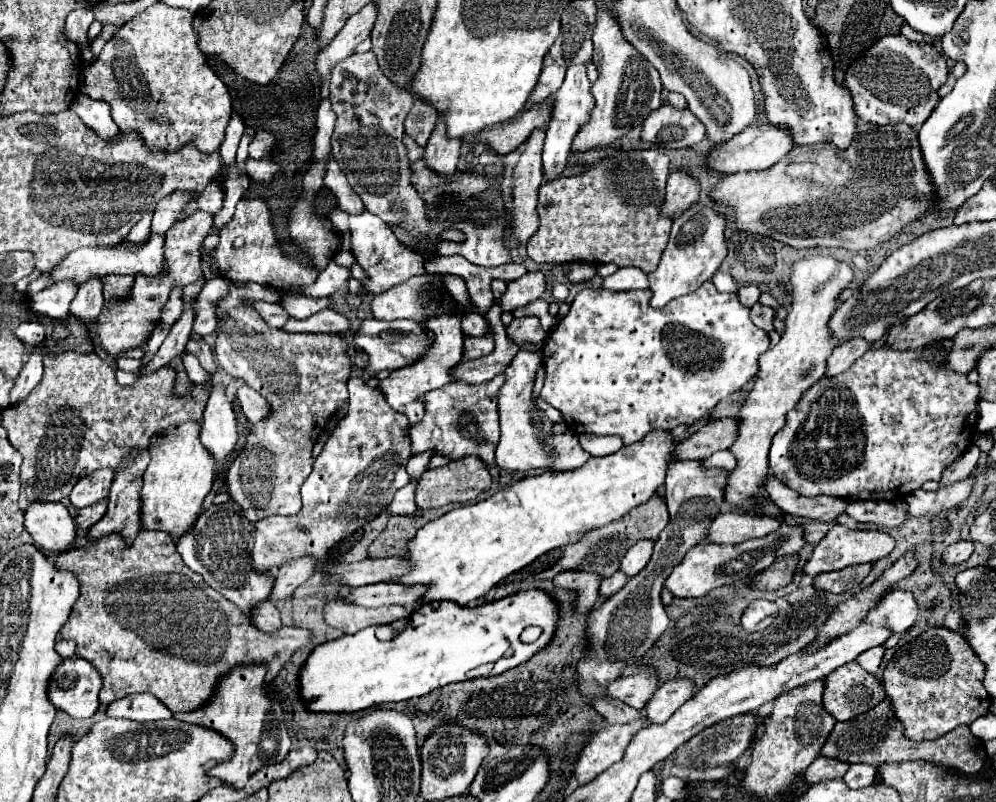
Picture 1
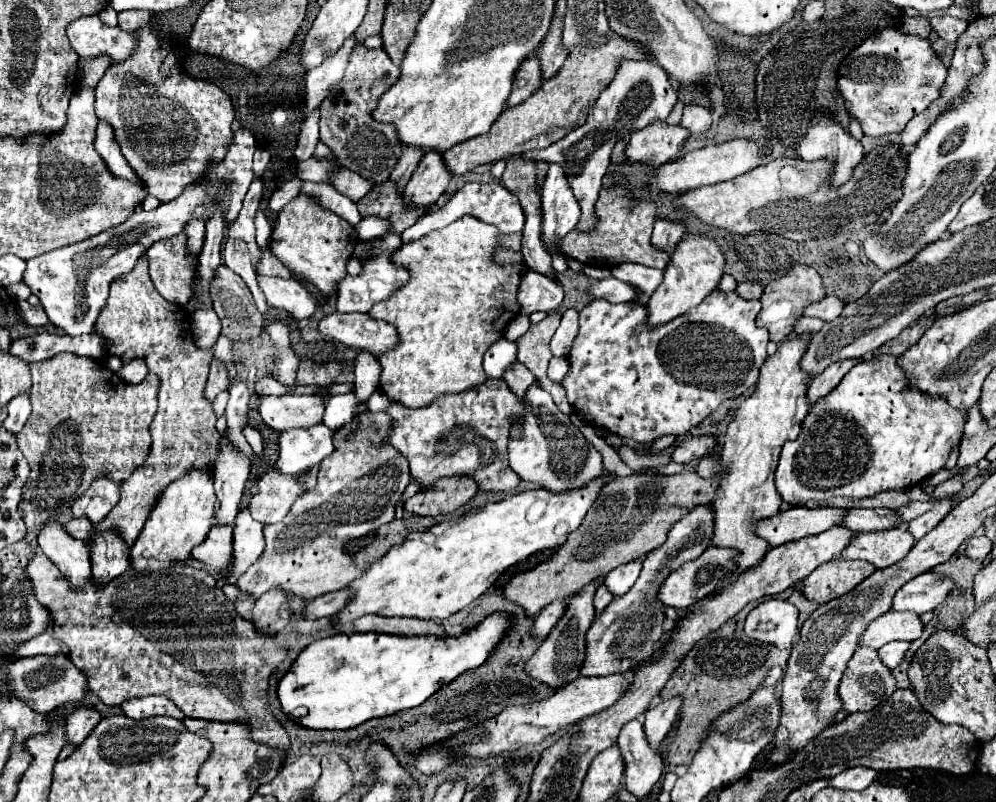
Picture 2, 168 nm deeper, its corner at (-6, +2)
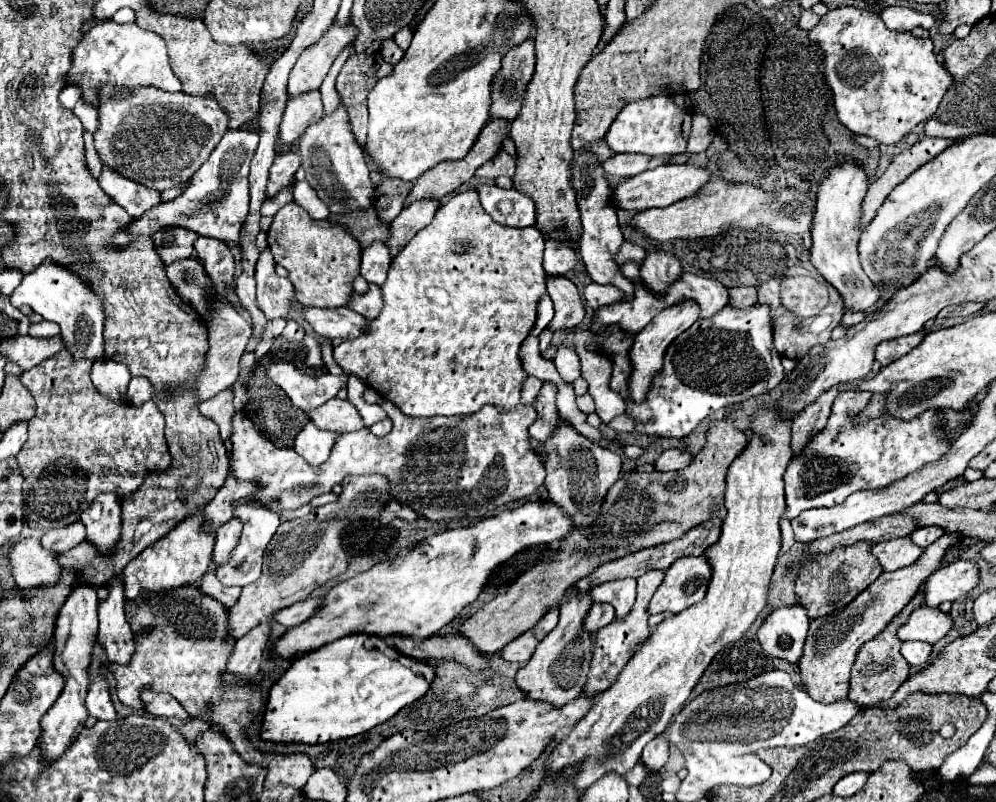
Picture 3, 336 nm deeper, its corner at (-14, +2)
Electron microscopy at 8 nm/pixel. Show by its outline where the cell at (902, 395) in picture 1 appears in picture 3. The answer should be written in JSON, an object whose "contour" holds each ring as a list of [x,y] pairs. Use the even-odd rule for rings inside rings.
{"contour":[[[859,388],[841,392],[835,398],[827,426],[815,434],[815,438],[811,438],[811,442],[787,464],[783,476],[787,508],[783,518],[793,520],[803,510],[841,504],[853,492],[889,486],[925,464],[939,460],[951,448],[937,408],[925,410],[913,420],[883,414],[879,418],[859,422],[859,414],[869,406],[869,402],[871,392],[861,392]]]}

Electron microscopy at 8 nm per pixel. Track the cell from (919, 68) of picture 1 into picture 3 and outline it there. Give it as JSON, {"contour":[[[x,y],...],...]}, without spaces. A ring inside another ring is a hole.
{"contour":[[[855,6],[829,10],[821,16],[819,24],[809,30],[809,38],[825,50],[825,76],[833,90],[837,118],[853,130],[853,134],[873,136],[881,144],[895,144],[917,124],[929,120],[947,94],[947,88],[953,86],[951,74],[935,58],[931,38],[915,38],[911,32],[889,30],[881,16],[873,12]]]}

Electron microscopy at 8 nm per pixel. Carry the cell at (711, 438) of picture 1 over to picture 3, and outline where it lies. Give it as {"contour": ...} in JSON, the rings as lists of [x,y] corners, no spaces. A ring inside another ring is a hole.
{"contour":[[[671,448],[671,450],[665,450],[657,462],[655,462],[655,468],[659,472],[667,472],[667,470],[683,470],[683,466],[689,466],[693,460],[693,454],[685,448]]]}

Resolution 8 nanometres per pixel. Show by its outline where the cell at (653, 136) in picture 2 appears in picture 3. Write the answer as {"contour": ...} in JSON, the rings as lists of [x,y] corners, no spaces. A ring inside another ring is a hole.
{"contour":[[[617,154],[611,160],[603,162],[603,168],[607,174],[629,178],[635,174],[641,174],[645,170],[657,168],[661,164],[667,164],[669,158],[647,158],[647,154]]]}

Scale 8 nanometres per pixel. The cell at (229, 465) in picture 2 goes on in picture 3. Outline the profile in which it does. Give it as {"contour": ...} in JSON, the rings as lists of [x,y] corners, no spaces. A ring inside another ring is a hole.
{"contour":[[[233,518],[231,522],[225,522],[219,530],[217,530],[217,542],[215,542],[215,550],[213,550],[213,562],[215,566],[221,566],[227,562],[231,550],[237,546],[241,534],[241,522],[239,518]]]}

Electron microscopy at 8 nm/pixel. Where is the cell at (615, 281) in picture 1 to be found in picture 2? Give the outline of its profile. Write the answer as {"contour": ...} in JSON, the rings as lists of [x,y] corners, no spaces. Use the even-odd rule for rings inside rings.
{"contour":[[[605,278],[605,280],[593,282],[589,286],[589,294],[591,298],[603,298],[611,304],[631,302],[631,298],[635,298],[635,290],[631,290],[631,286],[627,286],[625,282],[619,282],[617,278]]]}

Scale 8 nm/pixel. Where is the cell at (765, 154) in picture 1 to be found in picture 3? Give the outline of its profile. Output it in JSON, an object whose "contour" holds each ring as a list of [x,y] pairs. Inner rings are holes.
{"contour":[[[665,164],[659,166],[655,170],[647,170],[641,172],[637,176],[631,176],[627,180],[623,180],[619,184],[619,188],[615,188],[613,196],[615,196],[615,206],[619,208],[627,208],[627,210],[647,210],[647,208],[663,208],[667,204],[673,204],[681,198],[689,198],[693,194],[697,194],[697,190],[701,190],[703,186],[709,184],[709,180],[713,178],[713,172],[707,166],[695,166],[695,164]]]}

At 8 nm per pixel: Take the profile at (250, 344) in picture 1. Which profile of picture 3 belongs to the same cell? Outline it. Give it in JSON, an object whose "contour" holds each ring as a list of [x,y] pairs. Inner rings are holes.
{"contour":[[[197,238],[195,254],[203,260],[203,266],[213,280],[215,292],[229,300],[237,310],[243,310],[239,298],[235,298],[235,262],[231,260],[233,252],[223,240],[213,238]]]}

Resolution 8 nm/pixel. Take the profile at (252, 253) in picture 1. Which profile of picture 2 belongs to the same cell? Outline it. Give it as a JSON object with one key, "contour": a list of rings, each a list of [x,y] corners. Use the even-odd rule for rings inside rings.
{"contour":[[[265,248],[265,254],[259,262],[259,274],[267,274],[267,276],[279,276],[279,278],[291,278],[291,274],[287,272],[287,268]]]}

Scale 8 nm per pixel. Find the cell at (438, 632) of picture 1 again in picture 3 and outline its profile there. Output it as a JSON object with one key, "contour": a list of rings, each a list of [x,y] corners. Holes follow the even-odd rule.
{"contour":[[[353,634],[341,640],[329,642],[321,648],[305,652],[299,656],[291,668],[273,684],[267,700],[267,710],[263,716],[261,738],[273,742],[305,742],[319,744],[339,738],[351,738],[361,732],[383,724],[387,718],[393,718],[401,708],[423,698],[435,680],[435,666],[427,660],[415,660],[401,654],[385,642],[385,638],[373,634]]]}

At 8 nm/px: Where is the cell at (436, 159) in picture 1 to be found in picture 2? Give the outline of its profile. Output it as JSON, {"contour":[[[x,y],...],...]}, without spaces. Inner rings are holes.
{"contour":[[[423,154],[417,170],[403,190],[403,204],[413,208],[431,208],[445,192],[451,172],[443,166],[441,154]]]}

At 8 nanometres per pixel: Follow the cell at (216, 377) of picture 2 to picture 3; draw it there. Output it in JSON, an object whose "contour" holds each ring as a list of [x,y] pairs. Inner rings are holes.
{"contour":[[[223,390],[215,398],[209,398],[207,402],[201,402],[199,412],[205,418],[211,418],[213,422],[217,422],[223,440],[227,440],[231,436],[231,416],[235,414],[233,392],[231,390]]]}

